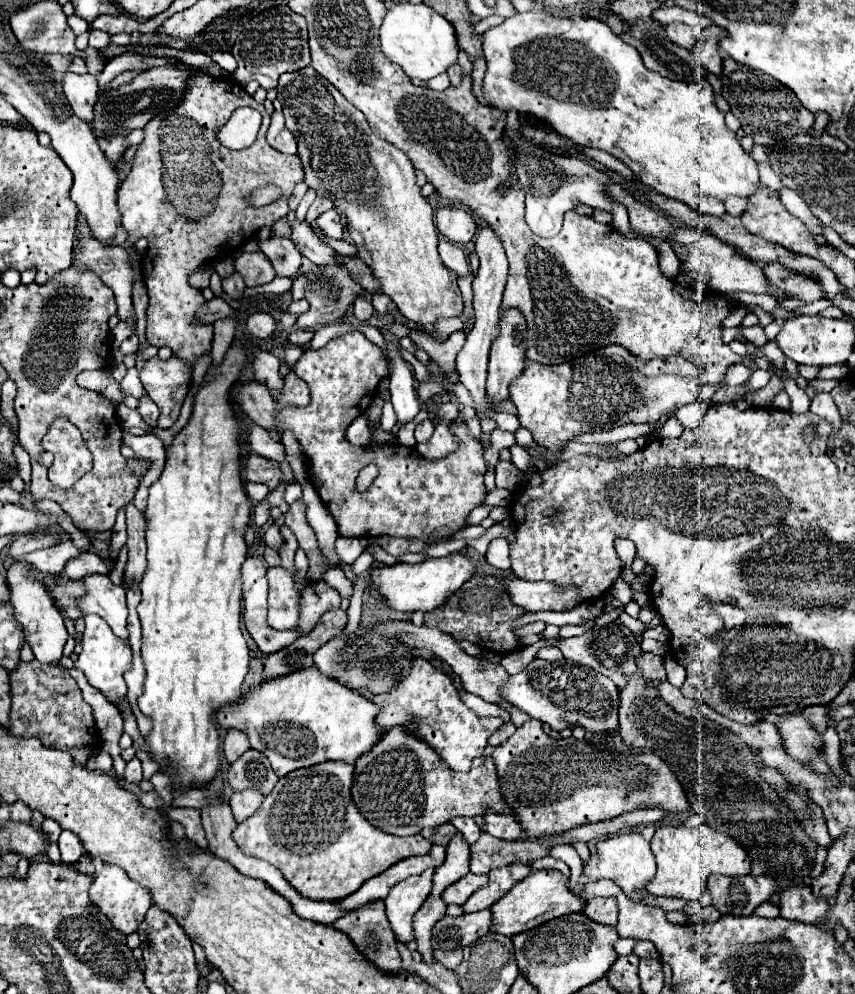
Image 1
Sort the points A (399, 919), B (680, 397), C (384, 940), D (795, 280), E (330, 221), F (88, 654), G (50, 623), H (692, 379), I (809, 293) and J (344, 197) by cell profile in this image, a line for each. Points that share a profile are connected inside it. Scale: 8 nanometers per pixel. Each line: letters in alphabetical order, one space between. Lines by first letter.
A
B H
C
D I
E
F
G
J

